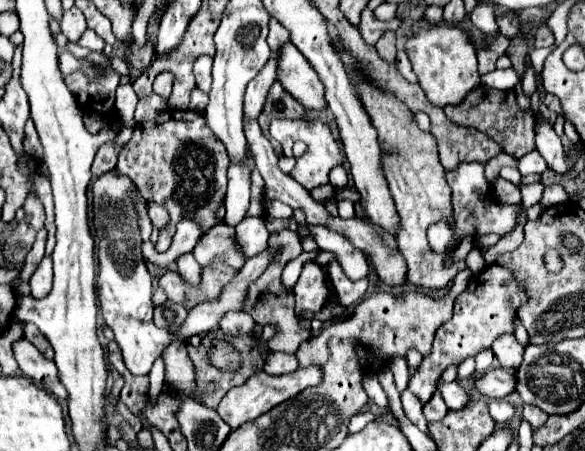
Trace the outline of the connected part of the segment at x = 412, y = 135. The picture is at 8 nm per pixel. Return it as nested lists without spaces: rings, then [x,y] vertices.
[[[332,37],[332,45],[344,63],[348,79],[358,89],[360,101],[362,101],[372,125],[378,131],[382,173],[384,173],[384,179],[388,181],[396,211],[400,215],[400,229],[396,231],[394,239],[398,243],[400,253],[404,255],[404,259],[408,263],[408,281],[418,287],[426,287],[426,289],[442,289],[456,277],[458,271],[466,269],[466,263],[454,261],[454,263],[446,265],[446,259],[454,251],[454,247],[448,247],[444,253],[436,253],[436,251],[432,251],[432,247],[426,239],[426,231],[432,223],[438,223],[442,219],[448,219],[448,221],[452,219],[450,217],[452,215],[452,203],[450,203],[452,191],[446,183],[444,167],[438,159],[436,139],[430,133],[424,133],[418,129],[418,125],[414,121],[414,113],[400,99],[396,99],[396,95],[392,95],[390,91],[372,83],[368,73],[360,67],[358,59],[342,47],[338,37]]]

